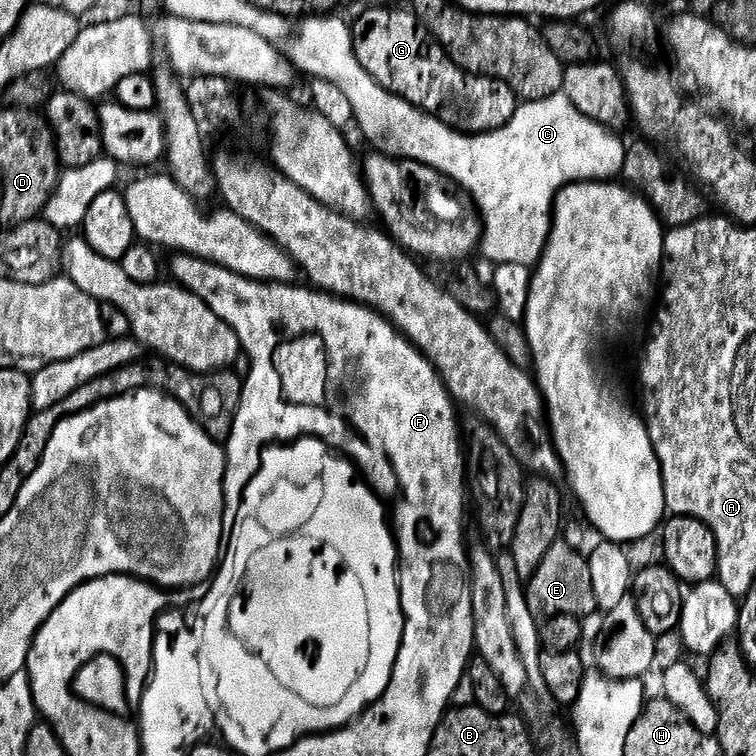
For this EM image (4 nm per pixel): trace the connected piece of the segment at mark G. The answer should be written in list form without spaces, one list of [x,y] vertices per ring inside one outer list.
[[[372,8],[369,12],[362,13],[352,24],[352,41],[354,42],[354,50],[356,51],[358,62],[362,62],[362,70],[366,70],[366,74],[370,74],[370,78],[374,78],[374,82],[381,84],[387,92],[393,92],[396,96],[402,97],[406,102],[410,102],[413,106],[419,108],[421,112],[426,112],[429,116],[438,118],[445,126],[454,129],[455,132],[465,134],[497,132],[499,128],[506,126],[506,122],[510,122],[510,118],[516,113],[518,97],[514,89],[510,86],[506,86],[506,82],[502,82],[501,80],[491,80],[488,76],[474,76],[472,73],[465,72],[464,69],[458,67],[455,62],[449,58],[448,52],[441,44],[429,36],[428,29],[420,24],[420,19],[417,18],[415,12],[411,10],[405,10],[405,12],[403,12],[400,8]]]

